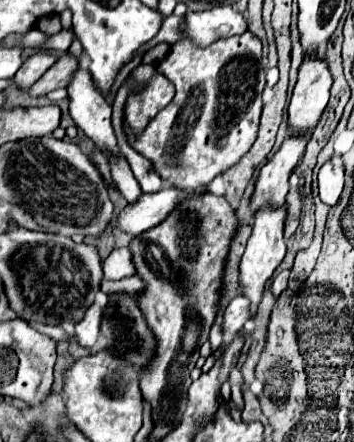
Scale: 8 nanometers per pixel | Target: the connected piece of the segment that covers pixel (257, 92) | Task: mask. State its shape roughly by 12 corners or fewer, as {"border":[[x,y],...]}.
{"border":[[251,31],[181,39],[155,67],[173,101],[127,143],[171,187],[203,189],[257,137]]}

